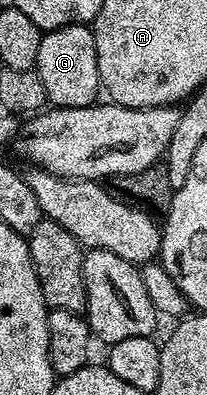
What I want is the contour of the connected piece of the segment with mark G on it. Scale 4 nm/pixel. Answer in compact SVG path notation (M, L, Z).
M71 23L65 27L59 27L53 31L45 31L41 34L40 44L38 45L38 61L34 68L38 73L38 77L42 77L42 85L46 85L46 97L48 98L48 103L51 104L53 108L58 107L91 107L97 102L96 94L101 94L102 84L100 82L100 74L98 73L98 49L94 45L94 33L92 32L91 26L82 23Z

